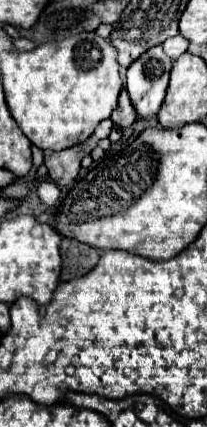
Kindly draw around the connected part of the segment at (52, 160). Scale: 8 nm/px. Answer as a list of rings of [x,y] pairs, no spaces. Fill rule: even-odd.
[[[92,135],[84,143],[78,143],[74,147],[62,149],[62,151],[44,151],[44,165],[56,165],[56,185],[70,185],[78,171],[80,171],[80,161],[90,155],[90,151],[96,147],[98,137]]]

